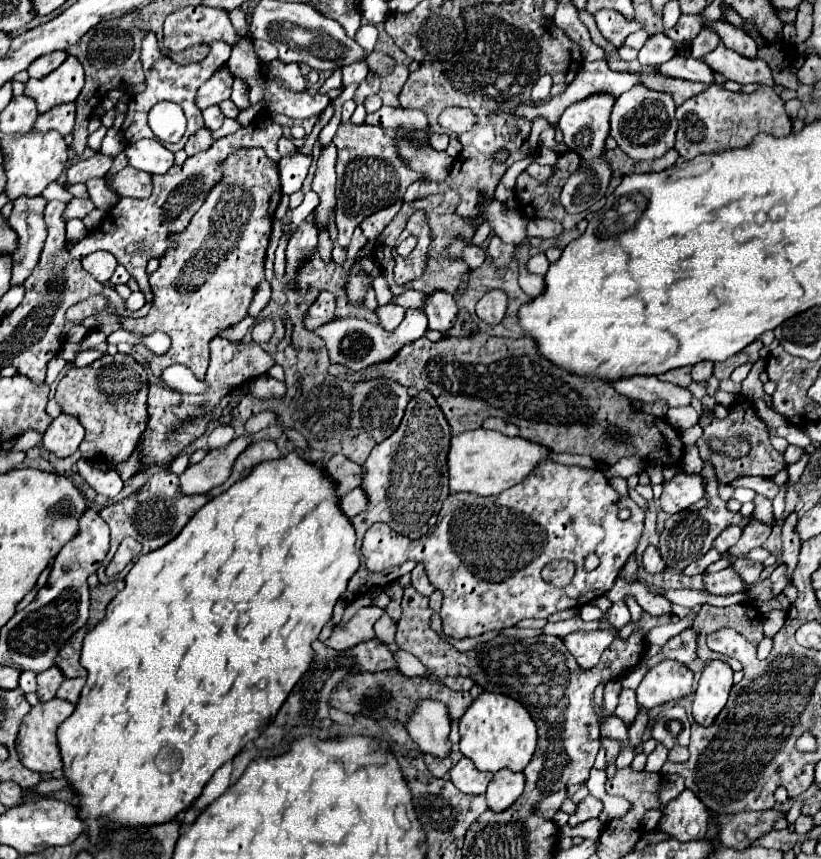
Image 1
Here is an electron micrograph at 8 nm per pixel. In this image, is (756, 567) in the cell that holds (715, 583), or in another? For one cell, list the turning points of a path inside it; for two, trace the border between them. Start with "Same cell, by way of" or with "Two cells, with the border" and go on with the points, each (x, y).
Two cells, with the border (731, 567), (736, 571), (736, 574), (739, 574), (740, 578), (743, 579), (743, 581), (747, 583), (747, 585), (750, 586)

